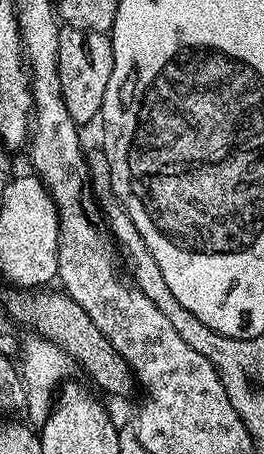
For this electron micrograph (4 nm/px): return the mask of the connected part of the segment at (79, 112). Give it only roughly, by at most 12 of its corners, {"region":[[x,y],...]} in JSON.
{"region":[[64,26],[59,76],[76,125],[100,118],[113,77],[101,31]]}

